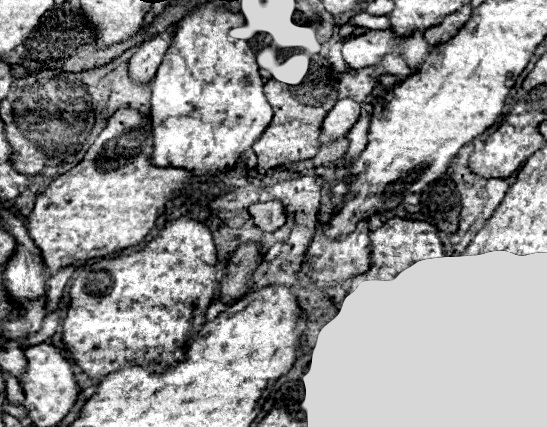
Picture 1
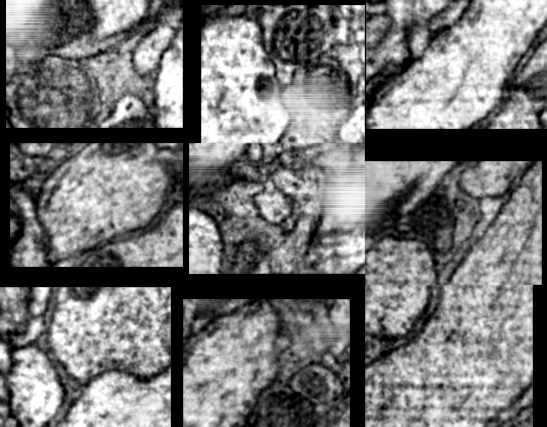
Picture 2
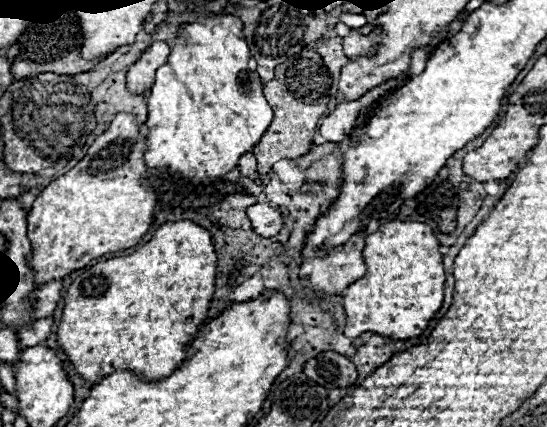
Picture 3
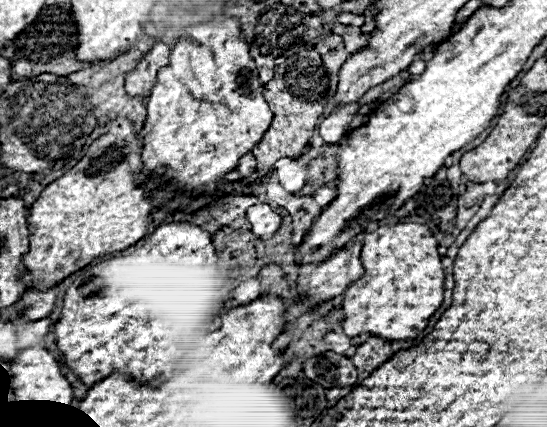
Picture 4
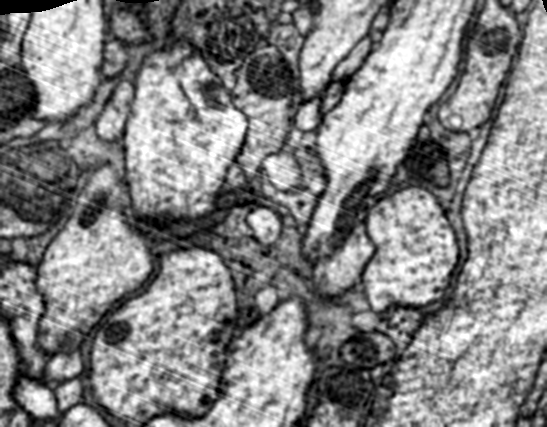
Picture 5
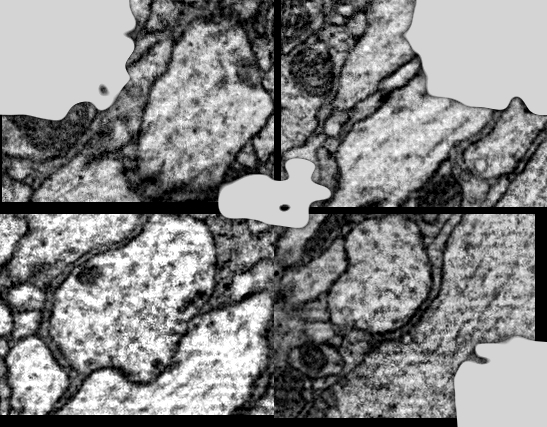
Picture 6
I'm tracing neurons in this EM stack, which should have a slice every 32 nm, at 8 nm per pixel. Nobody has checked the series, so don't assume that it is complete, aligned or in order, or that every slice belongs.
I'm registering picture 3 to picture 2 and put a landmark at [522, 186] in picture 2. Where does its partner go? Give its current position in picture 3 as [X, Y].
[528, 168]

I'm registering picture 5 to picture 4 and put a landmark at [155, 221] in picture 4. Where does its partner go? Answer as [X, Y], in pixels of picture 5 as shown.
[161, 251]

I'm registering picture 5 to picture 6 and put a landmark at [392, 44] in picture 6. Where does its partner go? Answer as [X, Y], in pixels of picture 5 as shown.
[339, 28]

